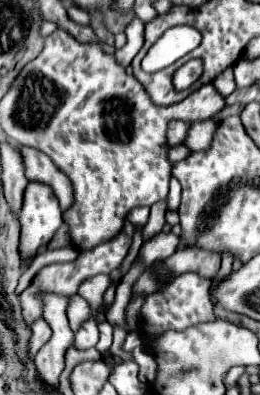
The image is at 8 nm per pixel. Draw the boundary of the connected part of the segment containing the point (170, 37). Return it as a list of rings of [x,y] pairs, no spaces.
[[[174,26],[162,34],[162,38],[148,50],[142,60],[144,72],[158,72],[176,62],[200,44],[202,36],[192,26]]]

